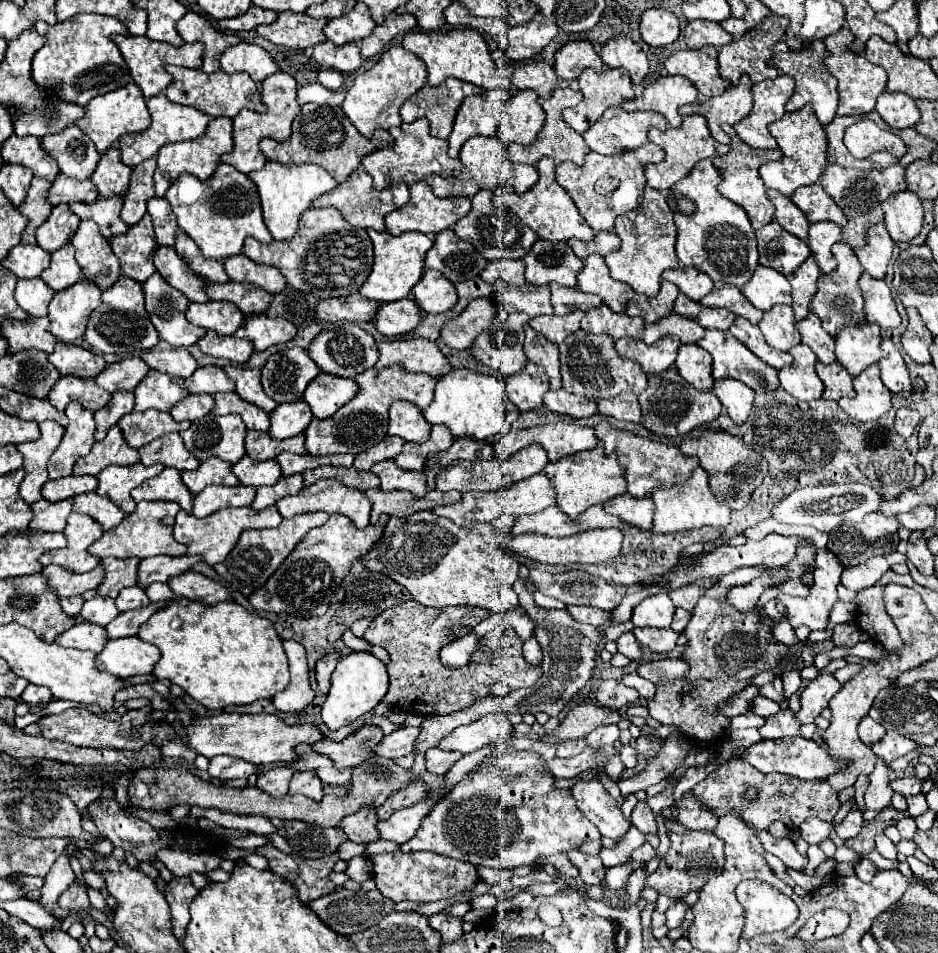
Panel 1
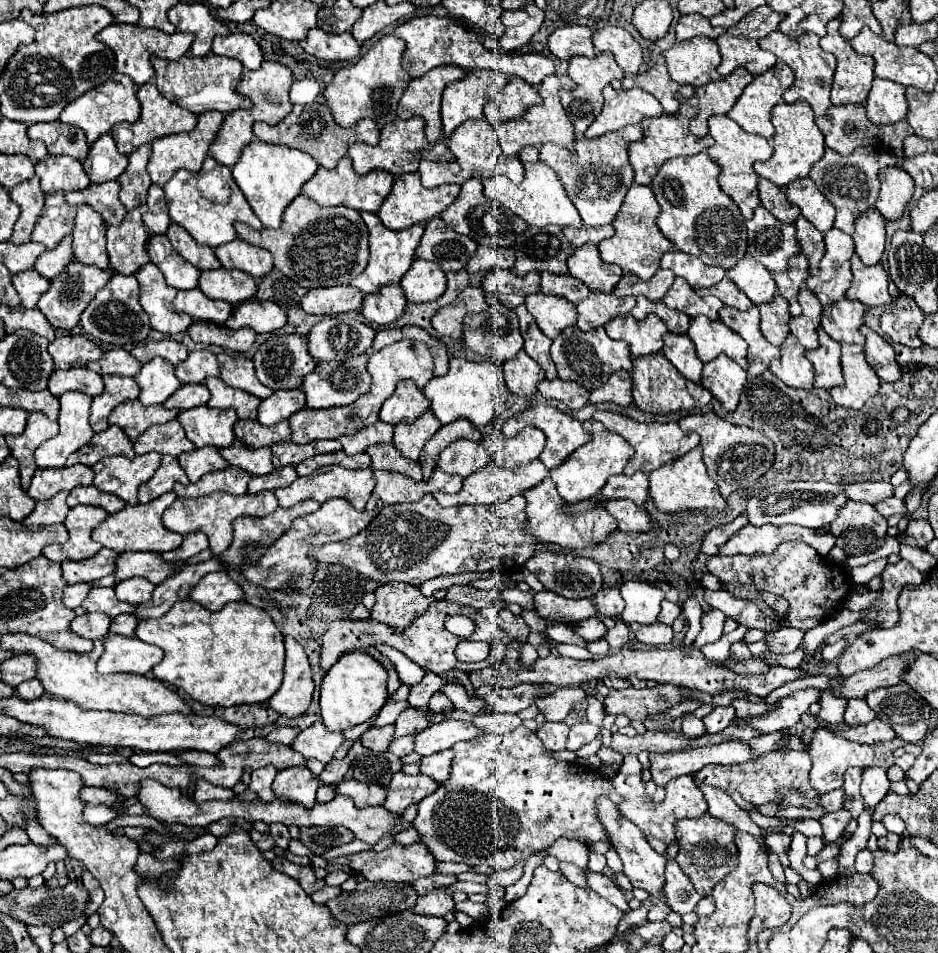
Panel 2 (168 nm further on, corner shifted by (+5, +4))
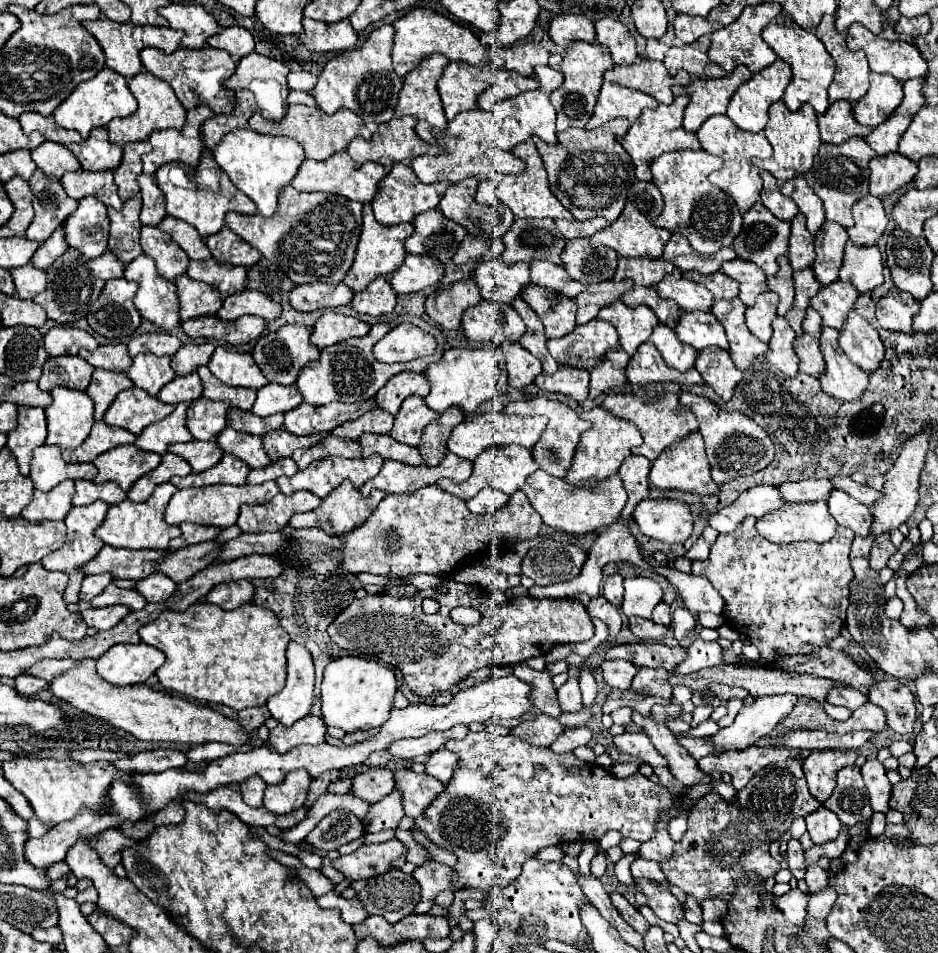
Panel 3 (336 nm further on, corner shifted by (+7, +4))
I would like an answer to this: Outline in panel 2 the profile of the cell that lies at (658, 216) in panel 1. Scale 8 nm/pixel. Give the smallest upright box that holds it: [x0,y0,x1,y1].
[599,184,675,280]

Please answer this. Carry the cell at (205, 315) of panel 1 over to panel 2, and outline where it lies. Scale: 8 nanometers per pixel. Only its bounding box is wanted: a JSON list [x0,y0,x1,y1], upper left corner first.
[173,288,233,326]

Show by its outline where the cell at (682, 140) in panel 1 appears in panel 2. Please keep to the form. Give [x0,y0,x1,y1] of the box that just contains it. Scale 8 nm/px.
[629,104,701,184]

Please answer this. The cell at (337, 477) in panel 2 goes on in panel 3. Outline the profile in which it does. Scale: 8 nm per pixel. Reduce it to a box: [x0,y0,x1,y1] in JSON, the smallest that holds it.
[277,454,383,498]

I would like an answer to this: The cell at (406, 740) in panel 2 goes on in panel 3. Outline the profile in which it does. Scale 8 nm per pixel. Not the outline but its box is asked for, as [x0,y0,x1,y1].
[363,750,391,768]

